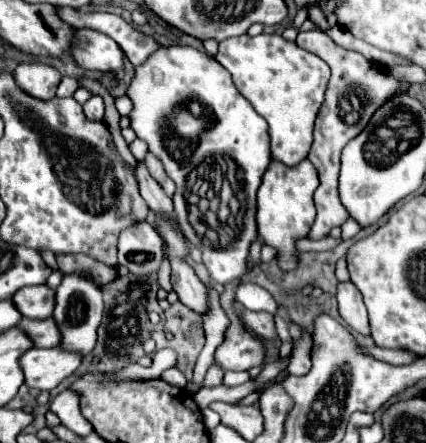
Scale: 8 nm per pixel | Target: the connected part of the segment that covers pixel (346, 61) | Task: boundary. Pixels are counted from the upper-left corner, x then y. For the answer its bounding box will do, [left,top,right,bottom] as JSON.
[297,29,407,239]

